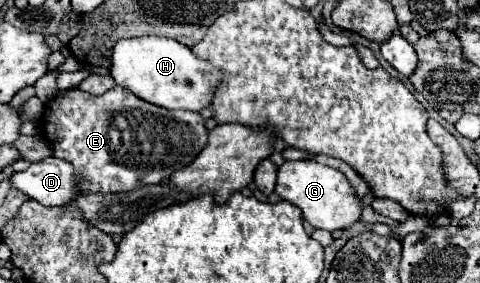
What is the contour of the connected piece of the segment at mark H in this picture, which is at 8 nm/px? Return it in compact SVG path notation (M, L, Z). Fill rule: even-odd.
M144 36L120 40L114 46L112 78L118 86L130 90L138 98L168 108L168 110L194 110L200 112L212 104L218 84L222 84L222 72L212 64L206 64L194 52L172 38Z

